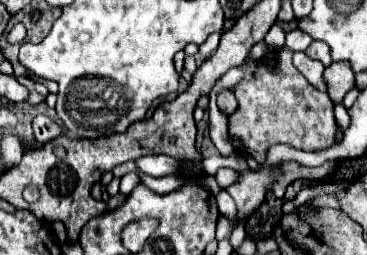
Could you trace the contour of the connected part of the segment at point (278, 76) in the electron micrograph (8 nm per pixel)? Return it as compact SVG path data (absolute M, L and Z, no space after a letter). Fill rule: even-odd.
M282 47L276 63L254 61L246 67L244 79L234 87L238 109L230 115L230 135L234 135L244 149L238 151L244 159L252 157L260 165L266 161L268 149L278 143L316 152L336 143L336 119L328 93L314 89L304 75L292 65L292 51Z

